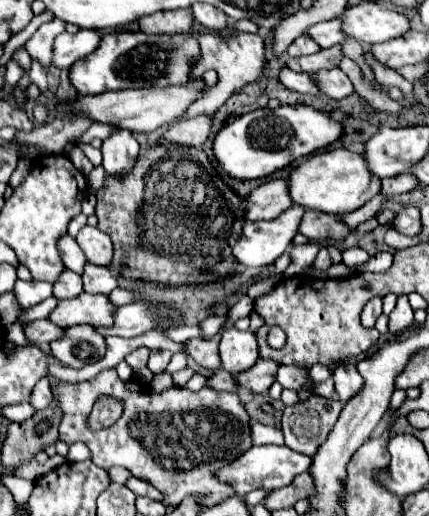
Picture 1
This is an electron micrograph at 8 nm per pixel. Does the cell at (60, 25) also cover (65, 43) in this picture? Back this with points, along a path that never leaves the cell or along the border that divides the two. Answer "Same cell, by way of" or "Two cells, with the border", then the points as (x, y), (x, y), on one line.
Two cells, with the border (51, 66), (53, 41), (56, 39), (56, 36), (66, 31)

